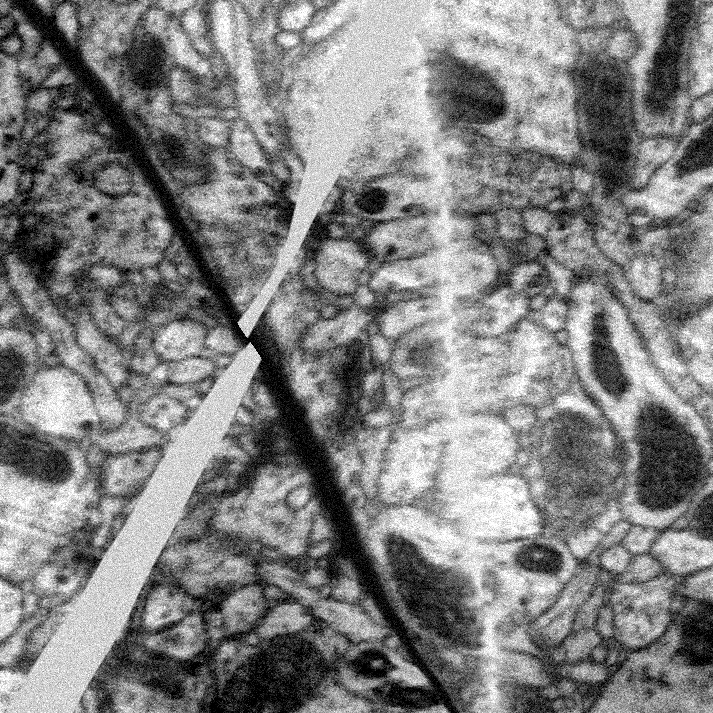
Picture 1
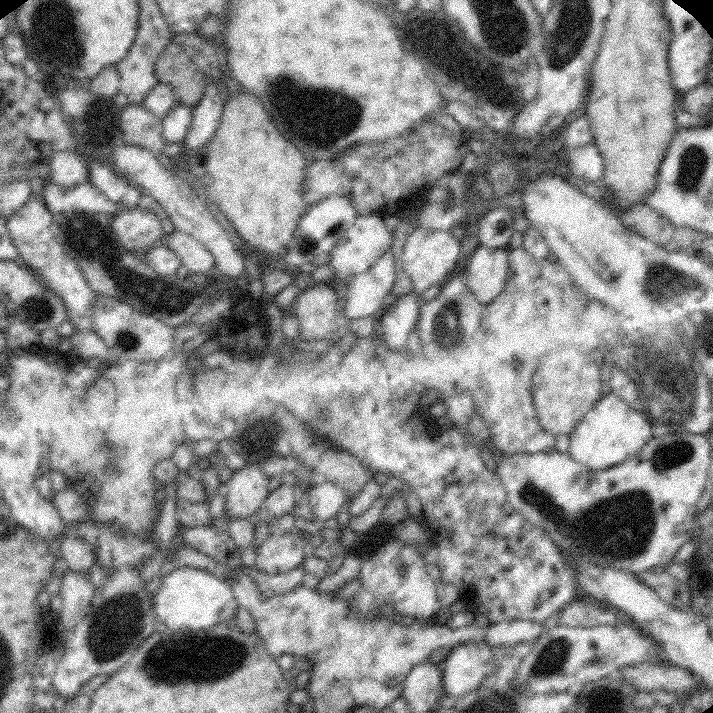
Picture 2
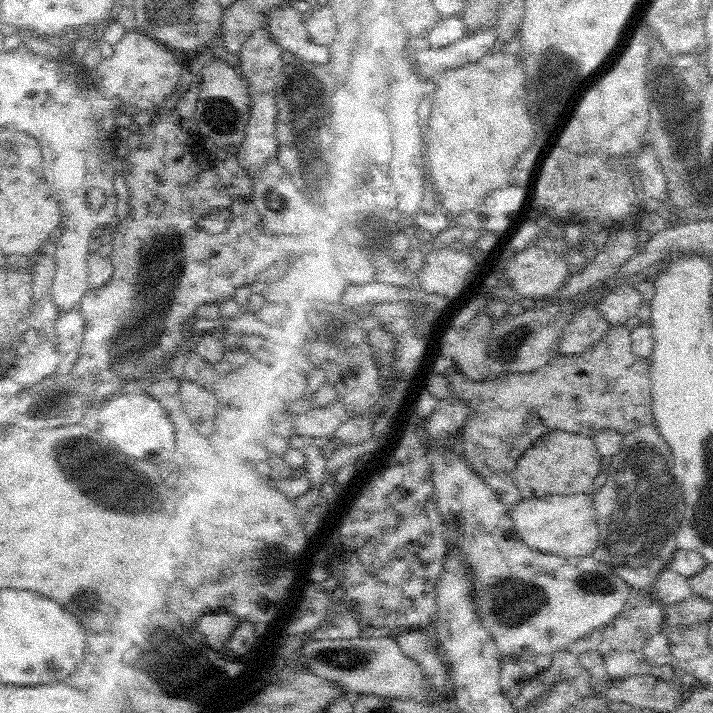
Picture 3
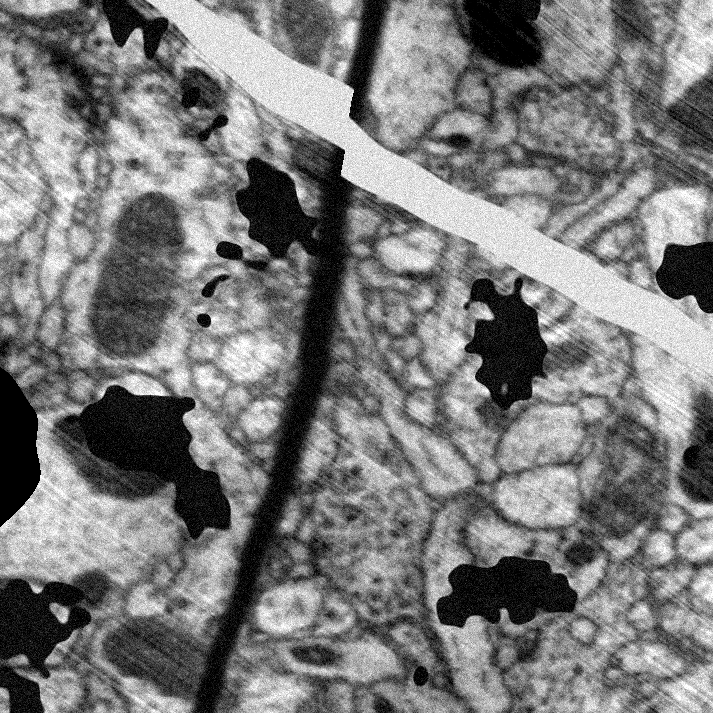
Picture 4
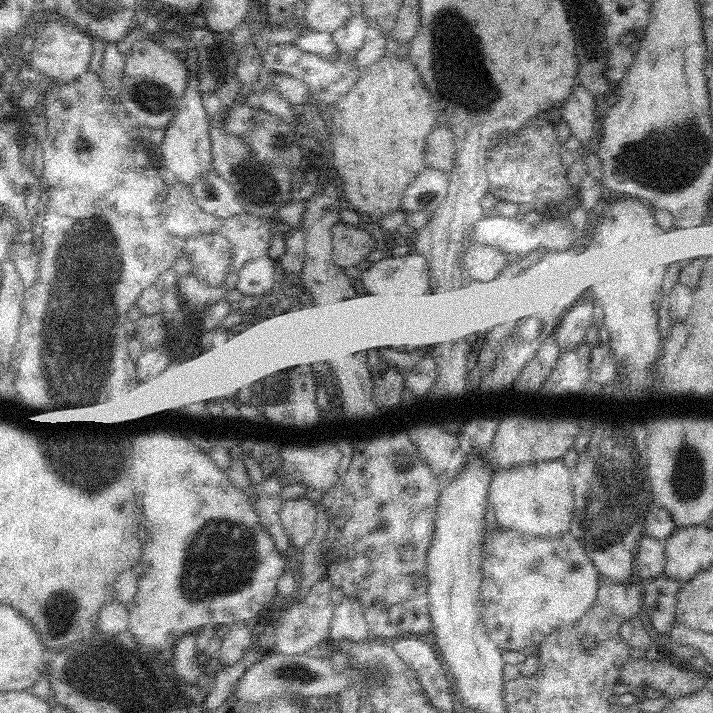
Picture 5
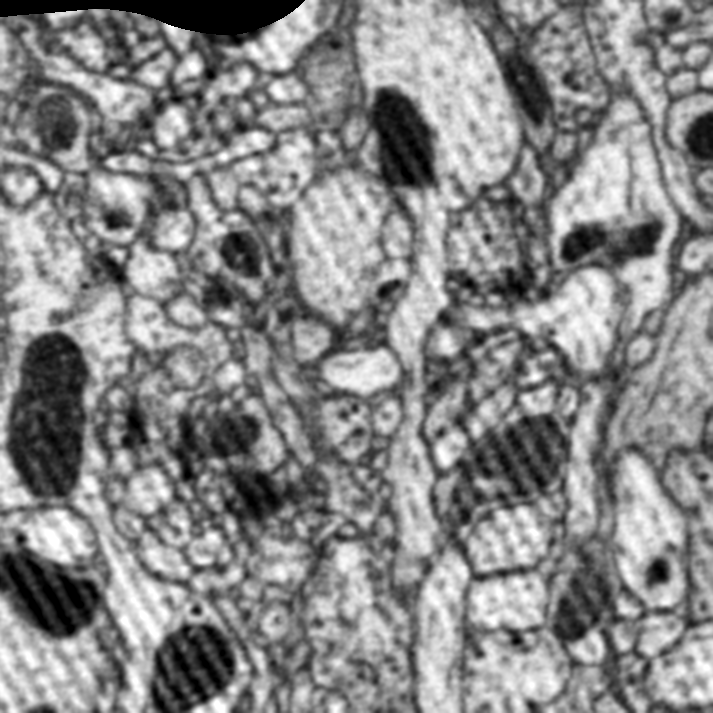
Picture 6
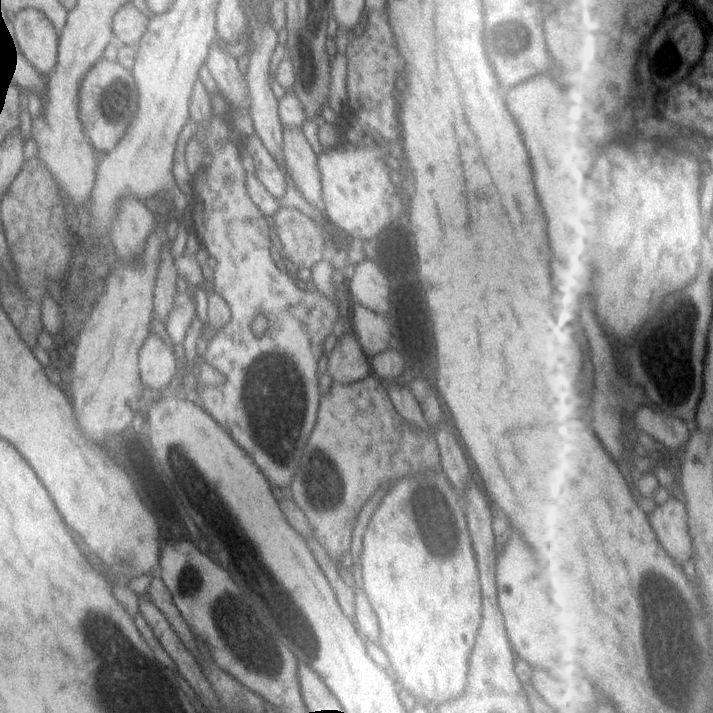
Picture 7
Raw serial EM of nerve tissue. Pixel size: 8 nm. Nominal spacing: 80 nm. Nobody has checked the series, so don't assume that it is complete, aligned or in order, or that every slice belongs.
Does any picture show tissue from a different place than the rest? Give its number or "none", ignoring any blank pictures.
7

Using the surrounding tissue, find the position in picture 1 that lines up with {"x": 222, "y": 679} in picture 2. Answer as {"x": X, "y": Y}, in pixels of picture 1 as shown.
{"x": 37, "y": 486}

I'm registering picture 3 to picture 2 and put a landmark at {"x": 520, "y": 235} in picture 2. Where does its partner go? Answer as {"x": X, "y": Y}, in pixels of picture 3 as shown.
{"x": 633, "y": 323}

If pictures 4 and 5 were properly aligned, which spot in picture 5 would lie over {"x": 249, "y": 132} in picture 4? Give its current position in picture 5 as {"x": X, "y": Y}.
{"x": 191, "y": 138}

